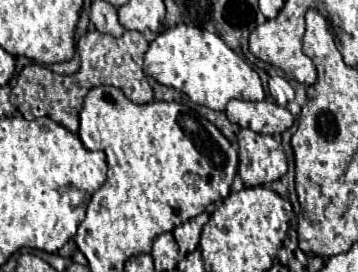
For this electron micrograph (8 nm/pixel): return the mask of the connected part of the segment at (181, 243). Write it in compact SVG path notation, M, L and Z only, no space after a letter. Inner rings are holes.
M202 213L190 221L186 221L184 225L176 227L172 233L178 241L178 247L180 247L180 253L190 253L198 247L198 239L200 239L200 231L204 227L204 223L208 221L208 215Z

